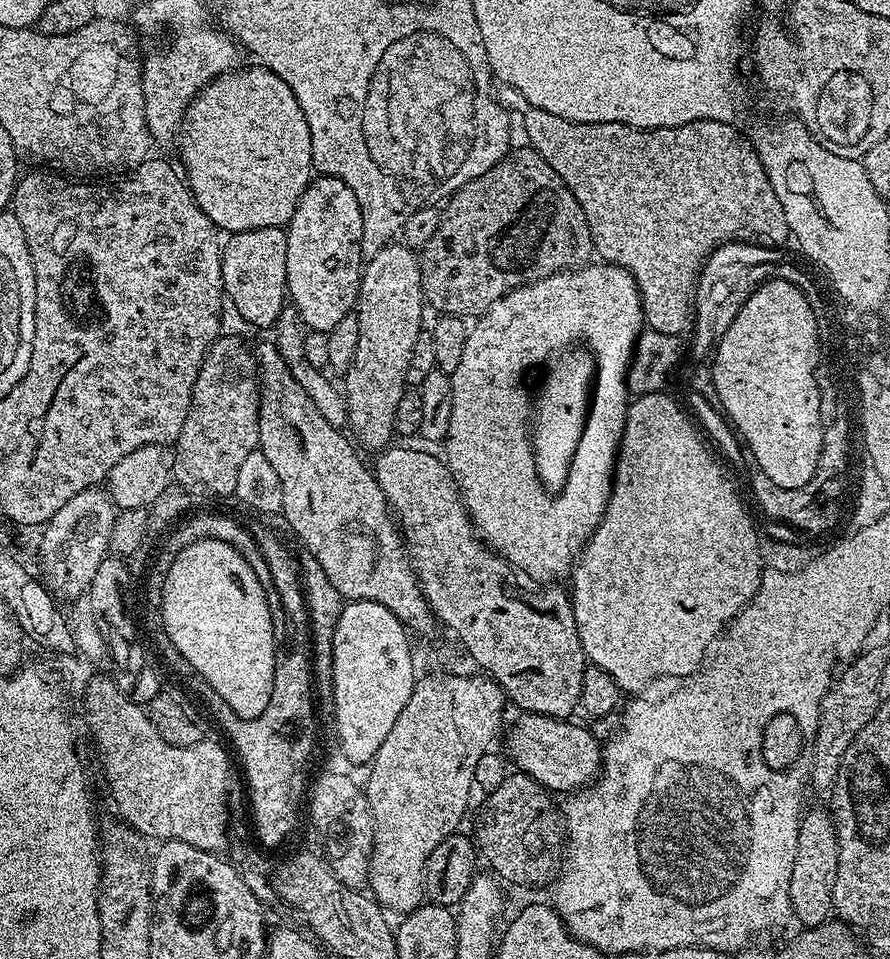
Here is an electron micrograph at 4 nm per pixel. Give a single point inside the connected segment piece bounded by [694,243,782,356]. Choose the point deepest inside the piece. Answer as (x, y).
(724, 286)

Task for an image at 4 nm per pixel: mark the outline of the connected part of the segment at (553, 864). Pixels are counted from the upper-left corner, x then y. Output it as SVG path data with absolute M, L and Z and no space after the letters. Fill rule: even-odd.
M519 770L513 773L489 794L480 812L475 836L479 851L489 852L493 866L516 884L551 885L558 872L558 804L552 801L553 793L534 778Z

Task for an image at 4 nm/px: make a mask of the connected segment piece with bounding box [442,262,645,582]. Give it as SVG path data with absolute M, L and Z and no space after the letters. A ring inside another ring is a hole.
M589 262L582 268L556 272L532 284L524 284L498 298L498 302L494 302L494 306L490 306L471 325L466 350L462 350L462 362L458 362L458 370L450 373L452 413L448 434L442 441L442 456L460 491L460 501L472 519L477 536L492 551L500 553L513 569L521 573L524 571L536 580L544 580L536 582L560 582L563 576L565 579L584 543L600 524L612 493L612 473L616 470L616 455L620 452L628 417L628 366L632 362L636 340L644 327L644 306L634 278L616 264ZM576 339L588 343L586 348L594 361L594 391L590 396L582 438L578 438L578 446L570 462L568 477L553 495L541 484L536 472L536 453L530 435L530 392L528 396L520 379L524 372L538 367L540 363L543 365L553 355L551 352L555 348Z

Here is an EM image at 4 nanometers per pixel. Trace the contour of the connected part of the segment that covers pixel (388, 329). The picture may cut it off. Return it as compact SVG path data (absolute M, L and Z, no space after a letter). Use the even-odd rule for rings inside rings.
M387 244L382 250L378 250L378 254L374 254L374 258L366 261L360 277L358 297L358 350L354 350L354 362L342 376L342 391L348 399L347 427L352 428L351 435L361 449L383 450L393 443L392 436L396 432L394 414L406 391L408 367L416 340L425 327L424 308L426 309L426 301L420 277L420 257L407 244Z

